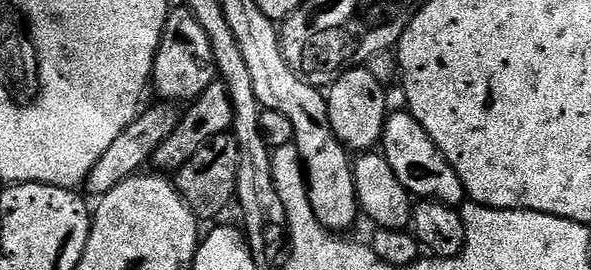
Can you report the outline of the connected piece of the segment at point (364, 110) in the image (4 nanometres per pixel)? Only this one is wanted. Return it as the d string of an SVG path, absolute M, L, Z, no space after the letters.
M364 66L349 67L335 77L327 89L330 126L345 148L353 153L367 153L381 143L384 122L390 115L386 110L384 89L385 85L380 84L374 74Z

